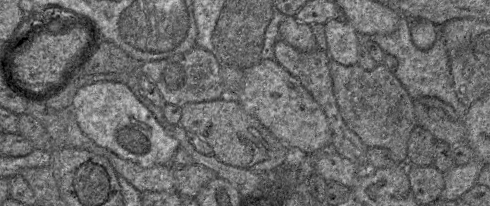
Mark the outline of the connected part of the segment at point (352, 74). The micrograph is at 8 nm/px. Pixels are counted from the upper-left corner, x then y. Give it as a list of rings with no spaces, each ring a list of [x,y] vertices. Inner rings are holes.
[[[330,59],[333,93],[347,127],[355,132],[367,147],[385,148],[397,164],[407,163],[410,134],[417,125],[414,100],[398,78],[384,63],[367,71],[358,63],[344,66]]]

